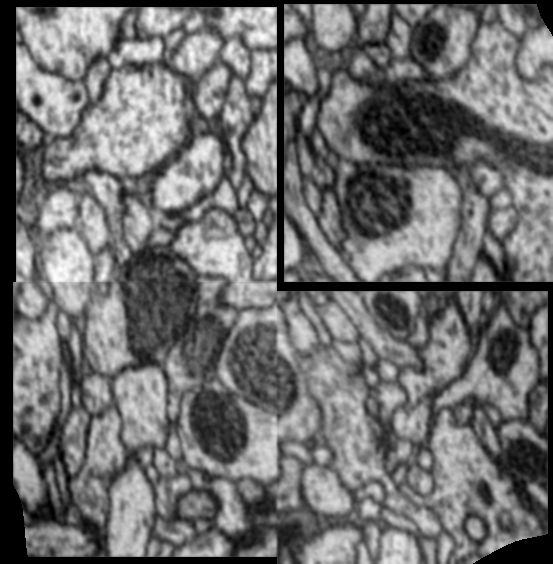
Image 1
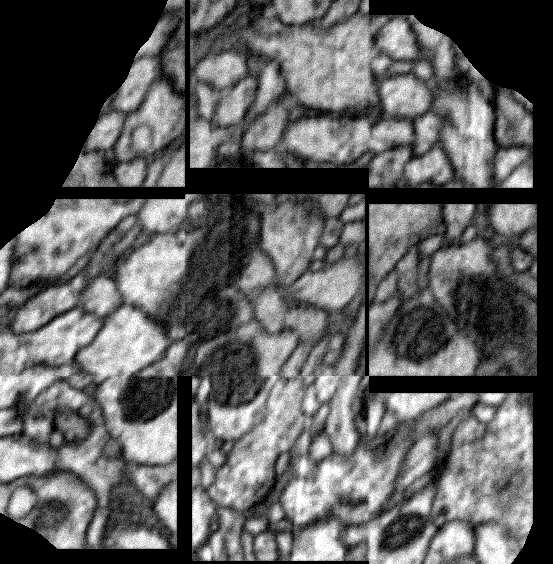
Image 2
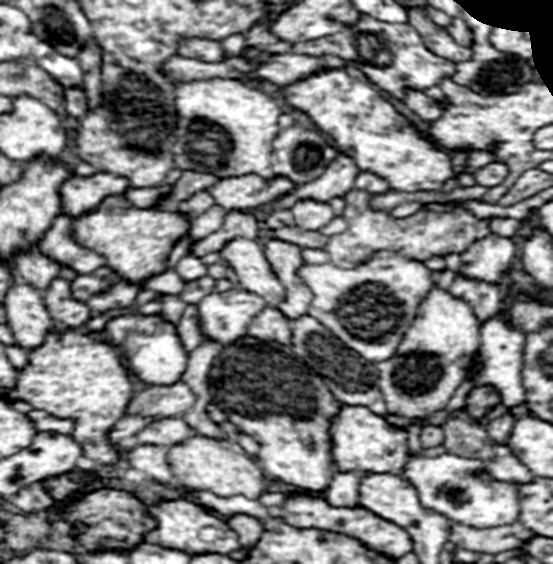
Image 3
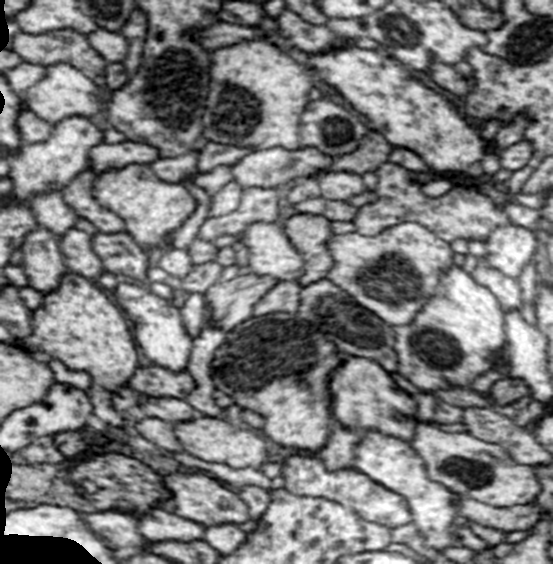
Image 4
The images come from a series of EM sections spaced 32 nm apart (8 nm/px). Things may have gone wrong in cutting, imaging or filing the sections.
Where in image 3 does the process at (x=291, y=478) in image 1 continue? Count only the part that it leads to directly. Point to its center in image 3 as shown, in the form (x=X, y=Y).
(x=484, y=297)

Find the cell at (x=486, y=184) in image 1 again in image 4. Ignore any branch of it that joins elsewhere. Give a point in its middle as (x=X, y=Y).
(x=243, y=12)

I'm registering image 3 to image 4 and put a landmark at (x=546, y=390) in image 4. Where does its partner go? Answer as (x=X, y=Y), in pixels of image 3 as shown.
(x=520, y=393)

